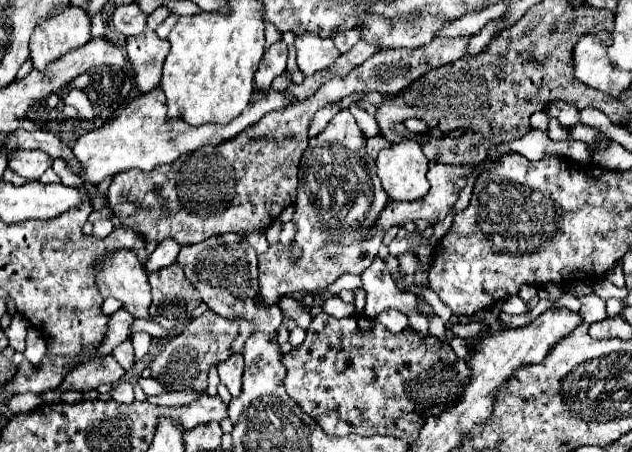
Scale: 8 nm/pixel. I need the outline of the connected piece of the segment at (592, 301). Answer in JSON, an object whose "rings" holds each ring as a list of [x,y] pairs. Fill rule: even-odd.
{"rings":[[[595,294],[582,296],[578,299],[581,302],[579,313],[583,318],[598,319],[598,321],[607,318],[604,299]],[[591,311],[594,311],[594,313],[591,313]]]}

